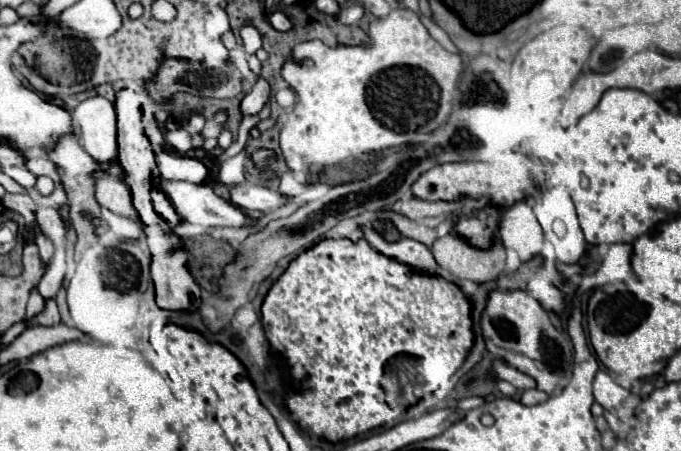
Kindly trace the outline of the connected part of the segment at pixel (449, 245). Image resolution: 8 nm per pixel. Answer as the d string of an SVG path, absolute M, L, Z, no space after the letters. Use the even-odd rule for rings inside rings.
M455 234L439 238L431 248L437 264L457 280L471 280L475 284L493 282L505 266L505 248L499 240L489 250L469 246Z

